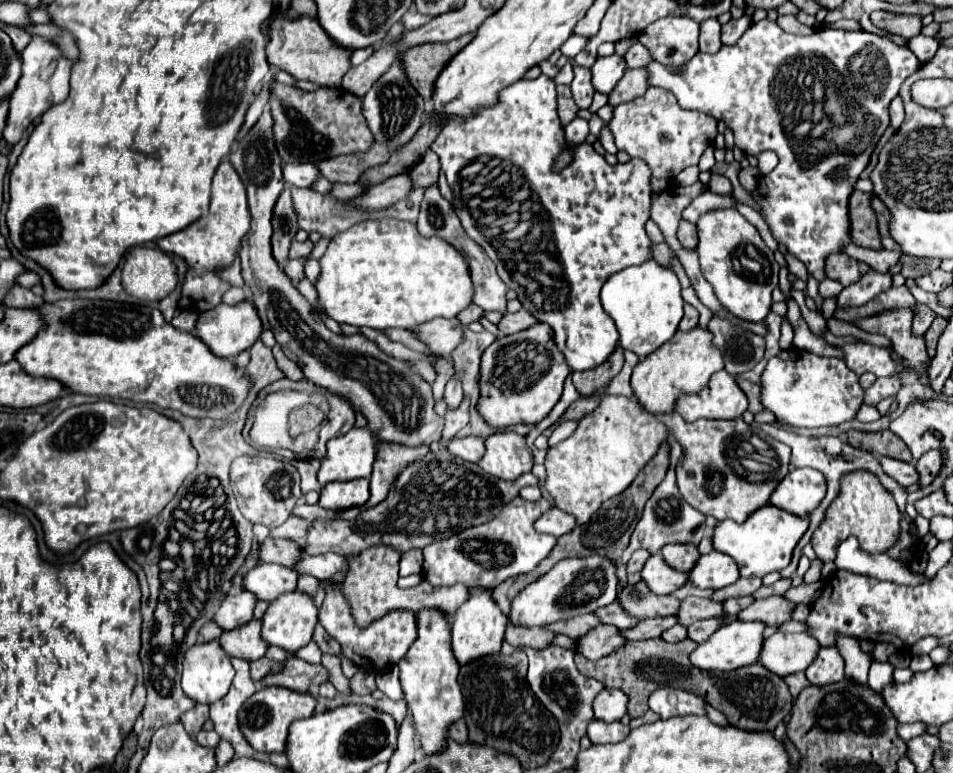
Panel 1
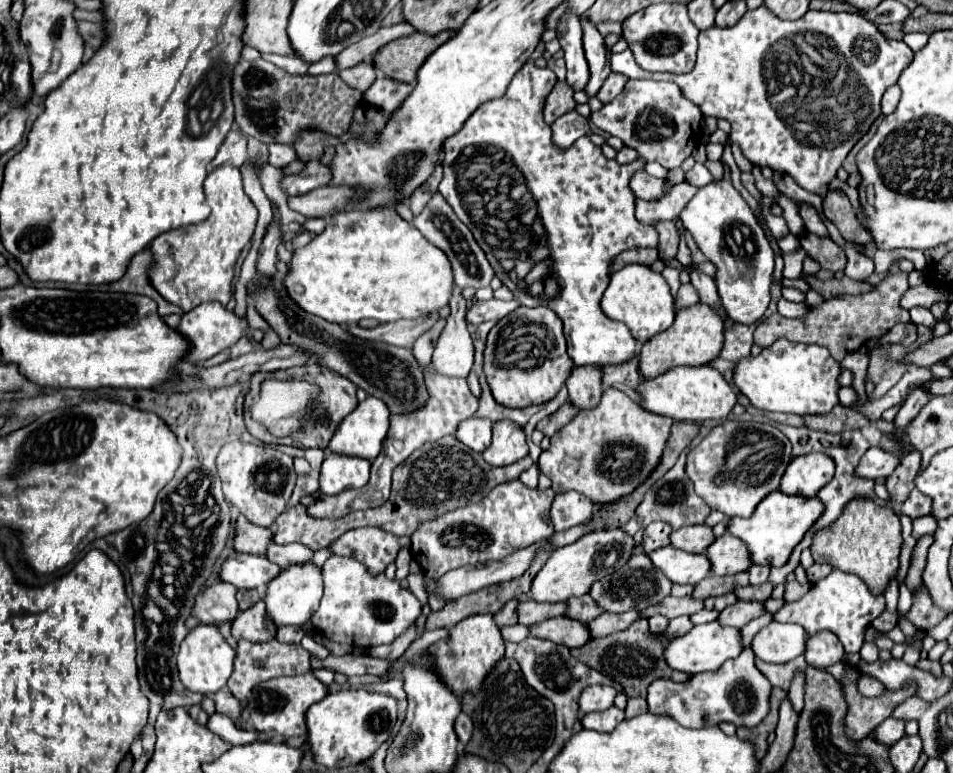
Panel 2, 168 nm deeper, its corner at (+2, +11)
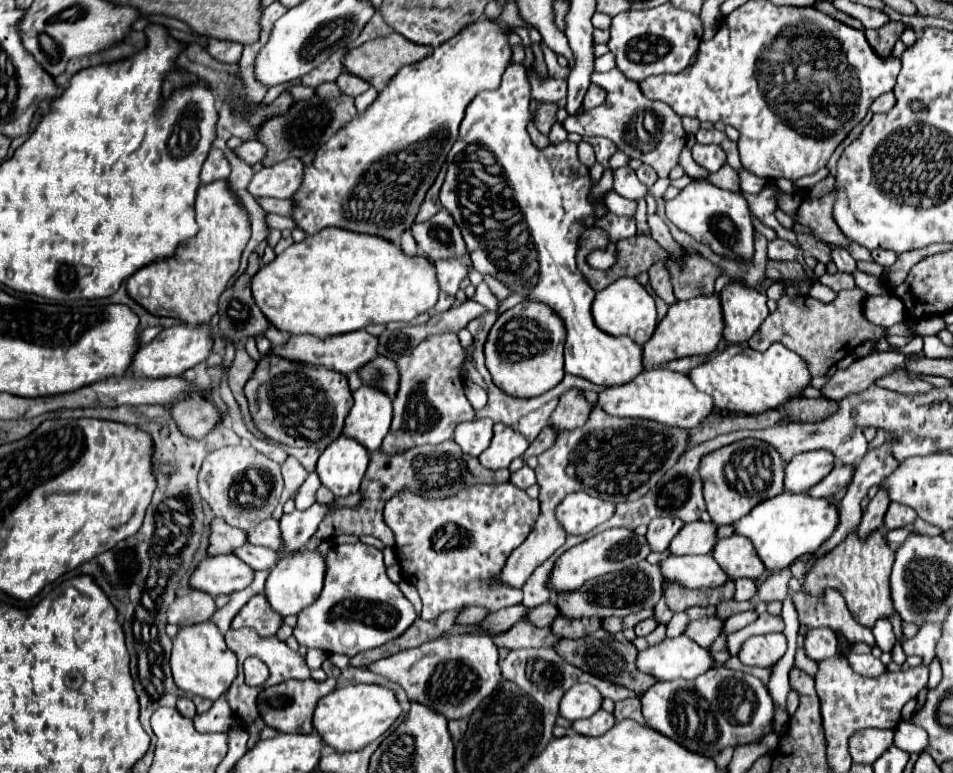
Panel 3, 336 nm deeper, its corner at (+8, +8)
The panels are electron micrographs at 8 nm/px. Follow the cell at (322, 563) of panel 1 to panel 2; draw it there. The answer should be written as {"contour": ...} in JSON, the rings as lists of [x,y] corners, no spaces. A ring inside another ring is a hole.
{"contour":[[[271,543],[267,549],[267,559],[277,563],[281,569],[287,569],[291,565],[303,565],[311,561],[313,551],[309,547],[303,547],[301,543],[291,543],[291,545]]]}

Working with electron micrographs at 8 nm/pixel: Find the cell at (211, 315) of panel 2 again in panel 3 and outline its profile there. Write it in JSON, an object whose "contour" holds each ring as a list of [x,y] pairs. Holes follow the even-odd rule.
{"contour":[[[179,324],[167,330],[161,330],[153,342],[139,348],[133,356],[133,362],[129,366],[129,374],[141,374],[145,378],[167,378],[167,376],[181,376],[185,370],[193,368],[199,362],[205,362],[211,354],[211,328],[207,324],[203,326],[189,326]]]}

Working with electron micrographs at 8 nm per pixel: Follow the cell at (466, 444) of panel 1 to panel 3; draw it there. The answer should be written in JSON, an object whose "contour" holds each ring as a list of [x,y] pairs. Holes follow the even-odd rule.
{"contour":[[[477,418],[471,422],[463,422],[455,428],[455,442],[469,456],[479,456],[493,438],[493,420]]]}

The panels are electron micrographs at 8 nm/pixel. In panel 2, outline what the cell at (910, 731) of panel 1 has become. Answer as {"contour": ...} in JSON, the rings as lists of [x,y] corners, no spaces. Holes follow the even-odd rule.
{"contour":[[[887,717],[877,729],[875,729],[875,739],[879,743],[885,745],[893,745],[895,741],[899,741],[905,735],[905,721],[895,719],[895,717]]]}

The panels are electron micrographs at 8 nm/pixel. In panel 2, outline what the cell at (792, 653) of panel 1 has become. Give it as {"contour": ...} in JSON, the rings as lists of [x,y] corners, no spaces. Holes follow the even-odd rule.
{"contour":[[[773,621],[755,635],[751,647],[761,661],[787,663],[805,653],[805,639],[807,633],[803,627]]]}

